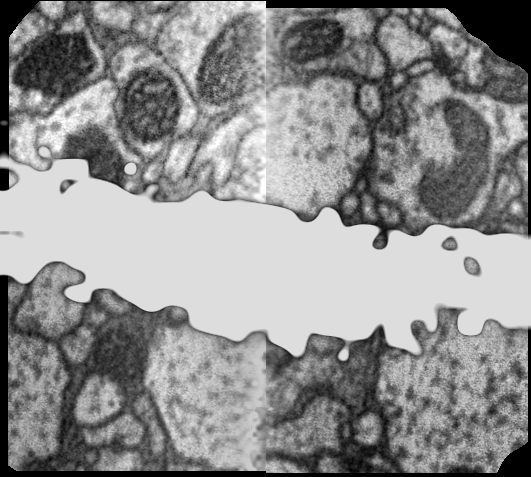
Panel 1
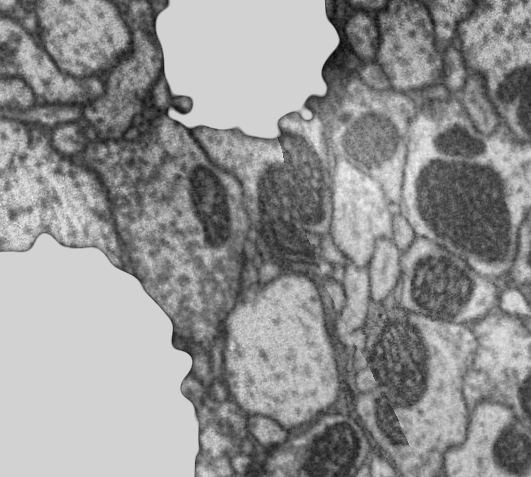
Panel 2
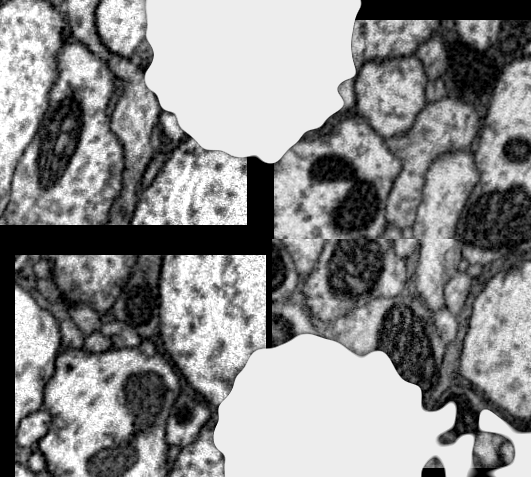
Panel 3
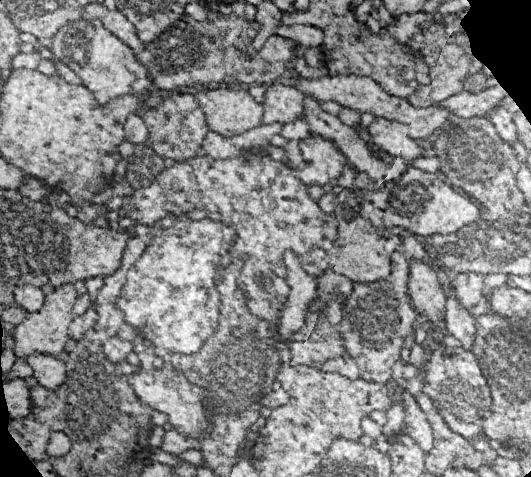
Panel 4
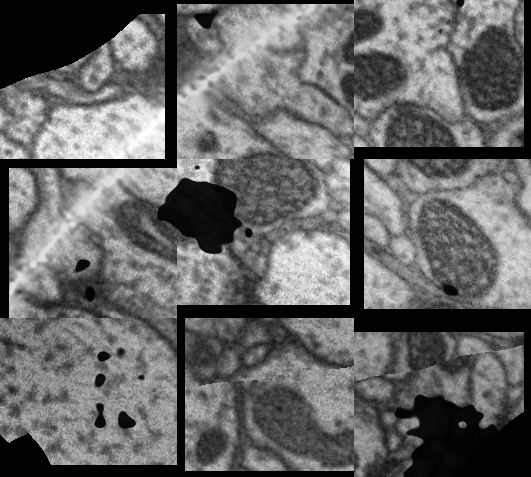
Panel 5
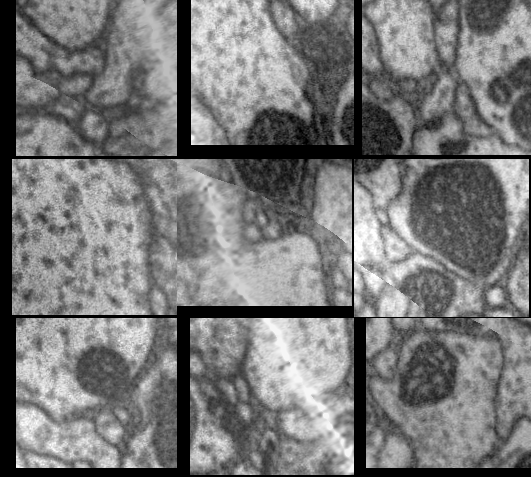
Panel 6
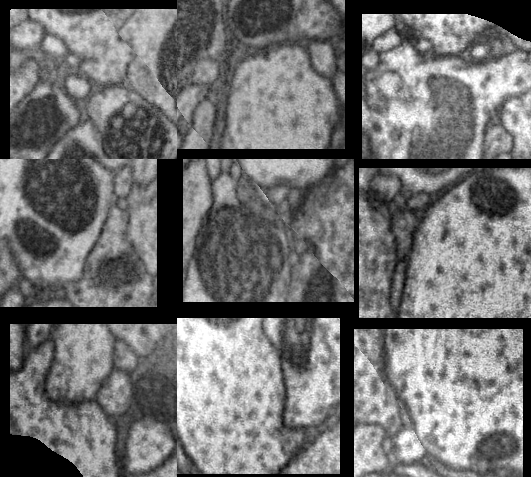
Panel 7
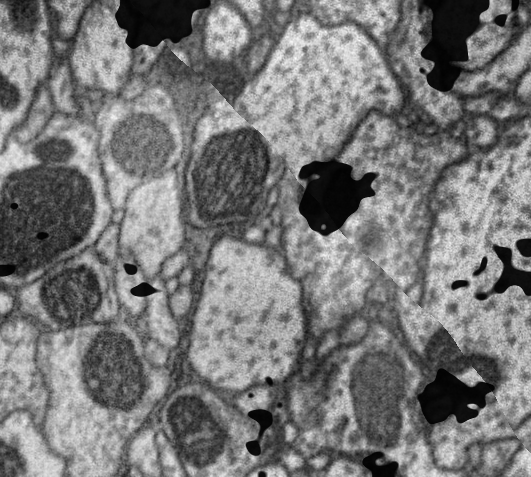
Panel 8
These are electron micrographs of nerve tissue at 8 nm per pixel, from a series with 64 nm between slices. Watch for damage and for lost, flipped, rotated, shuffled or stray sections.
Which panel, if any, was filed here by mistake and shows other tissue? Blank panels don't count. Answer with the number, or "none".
4

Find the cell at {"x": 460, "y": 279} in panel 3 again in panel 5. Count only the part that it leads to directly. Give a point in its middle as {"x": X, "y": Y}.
{"x": 368, "y": 226}

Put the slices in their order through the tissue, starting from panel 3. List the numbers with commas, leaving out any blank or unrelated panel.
3, 5, 1, 7, 2, 8, 6

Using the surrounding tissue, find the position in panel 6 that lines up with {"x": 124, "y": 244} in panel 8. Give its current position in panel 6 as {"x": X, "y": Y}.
{"x": 374, "y": 239}

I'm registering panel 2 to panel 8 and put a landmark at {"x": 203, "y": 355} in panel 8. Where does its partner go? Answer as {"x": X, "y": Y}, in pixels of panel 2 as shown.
{"x": 322, "y": 386}

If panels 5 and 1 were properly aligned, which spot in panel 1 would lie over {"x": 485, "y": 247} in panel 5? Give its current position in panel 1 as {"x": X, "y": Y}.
{"x": 229, "y": 35}

